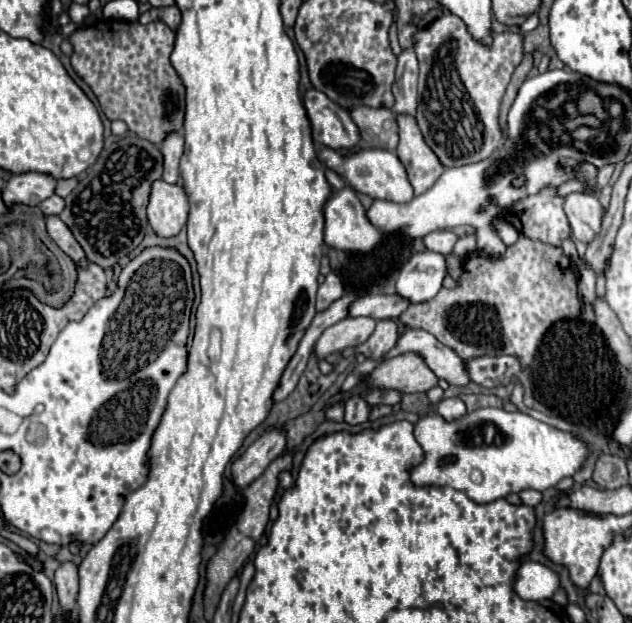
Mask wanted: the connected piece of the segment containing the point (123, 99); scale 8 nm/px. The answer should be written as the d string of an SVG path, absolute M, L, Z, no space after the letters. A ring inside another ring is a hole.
M98 20L68 36L74 46L70 58L76 74L92 88L108 120L124 120L136 136L160 146L170 132L182 132L186 88L170 64L176 32L162 22L146 26Z

